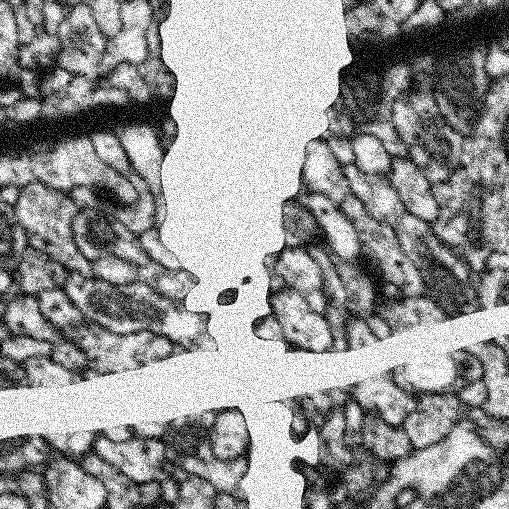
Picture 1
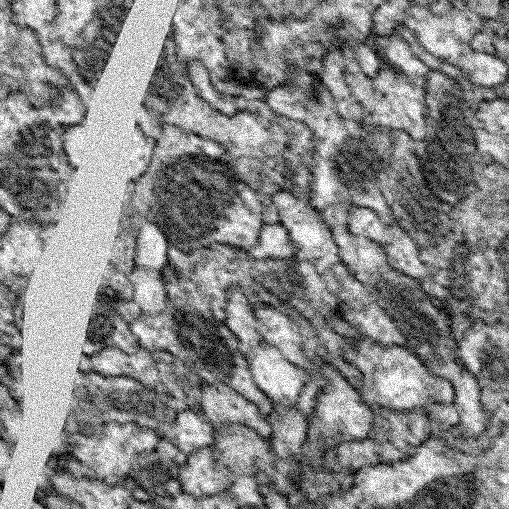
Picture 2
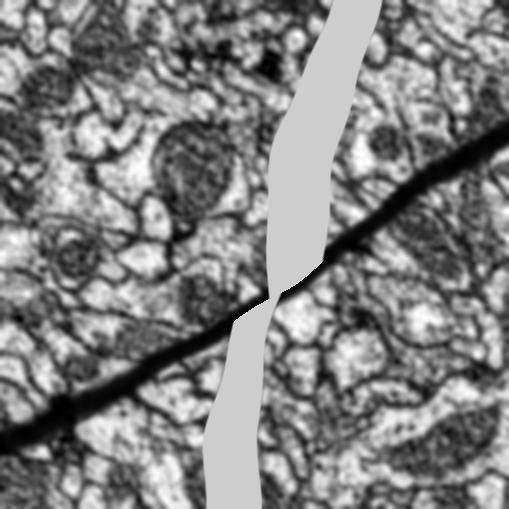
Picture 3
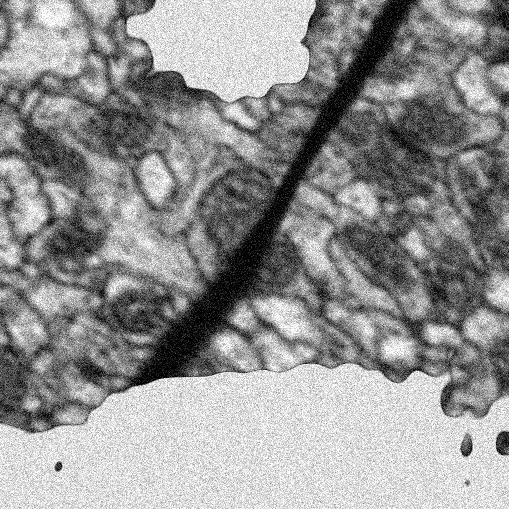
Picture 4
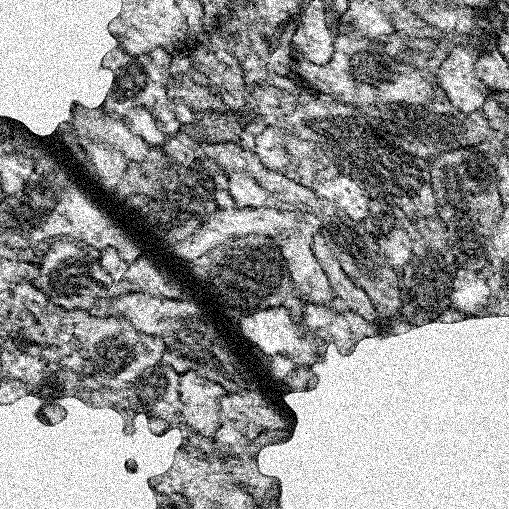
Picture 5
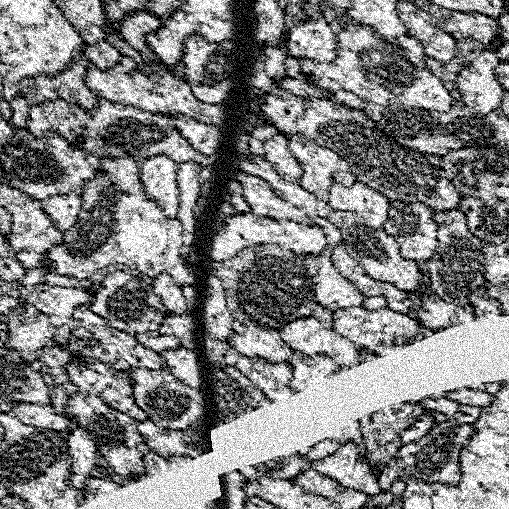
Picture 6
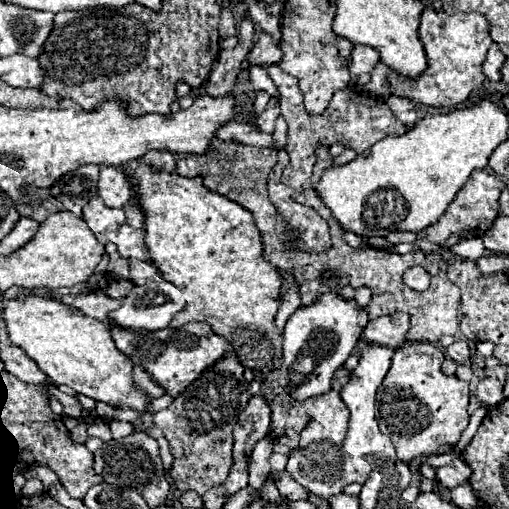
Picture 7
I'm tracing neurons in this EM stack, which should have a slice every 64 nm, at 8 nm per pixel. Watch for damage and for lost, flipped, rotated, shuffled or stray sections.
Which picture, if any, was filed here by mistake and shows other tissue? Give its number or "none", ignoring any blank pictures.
7

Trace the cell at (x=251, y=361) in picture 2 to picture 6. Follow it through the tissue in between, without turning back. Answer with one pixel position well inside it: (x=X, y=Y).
(x=314, y=376)

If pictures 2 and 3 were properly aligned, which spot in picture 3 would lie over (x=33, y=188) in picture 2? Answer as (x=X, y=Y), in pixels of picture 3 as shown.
(x=38, y=138)

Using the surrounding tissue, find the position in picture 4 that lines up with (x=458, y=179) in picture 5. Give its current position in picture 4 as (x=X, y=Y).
(x=473, y=176)

